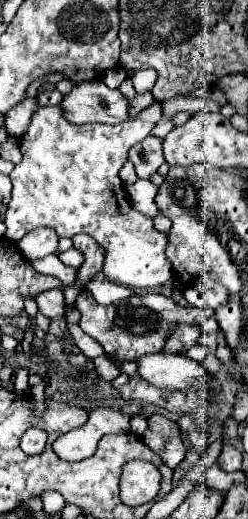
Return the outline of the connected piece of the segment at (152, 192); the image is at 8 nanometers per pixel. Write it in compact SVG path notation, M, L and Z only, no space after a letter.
M136 180L134 184L126 186L128 198L134 206L134 210L138 210L140 214L154 218L158 214L158 208L154 204L154 196L156 196L156 186L150 180Z

